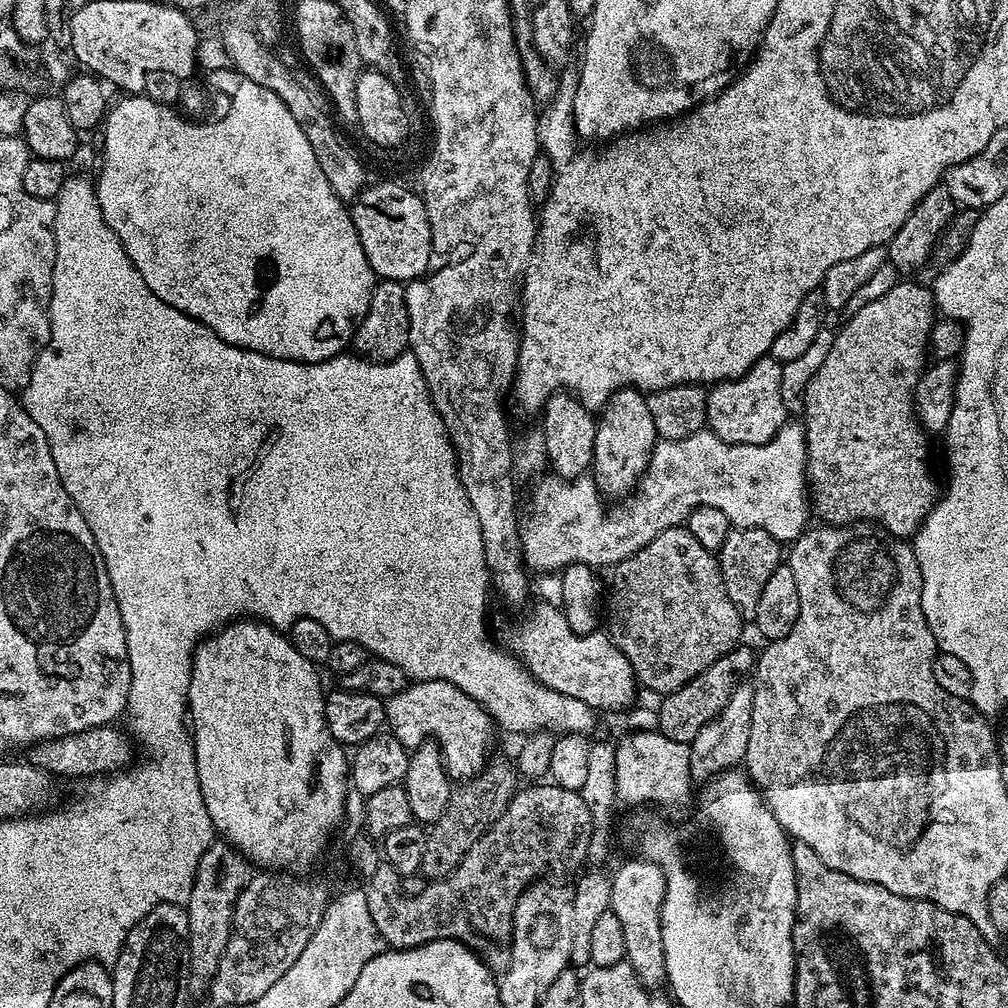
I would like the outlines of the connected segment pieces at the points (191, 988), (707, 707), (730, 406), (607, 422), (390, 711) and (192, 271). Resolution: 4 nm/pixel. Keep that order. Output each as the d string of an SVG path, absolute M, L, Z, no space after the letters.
M220 838L207 848L198 862L198 870L194 878L194 886L186 893L186 907L190 922L190 970L188 971L188 991L193 997L209 991L212 979L218 970L218 962L222 962L222 954L226 954L226 942L230 942L232 919L238 902L238 894L250 883L254 875L254 865L243 852Z
M737 647L718 658L718 662L714 662L714 666L706 666L706 670L698 674L698 678L686 682L686 686L667 693L661 699L664 701L658 704L658 730L662 735L674 742L691 745L698 730L702 730L702 726L710 723L724 709L737 684L741 683L742 678L747 677L744 675L753 671L754 652L752 656L751 650L744 647Z
M771 354L764 356L737 380L721 380L708 392L707 427L719 440L728 444L758 446L770 442L789 419L790 413L782 400L783 364Z
M619 388L599 409L594 434L591 475L605 498L623 498L636 486L656 449L654 418L650 418L648 397L638 388Z
M418 680L409 683L398 694L387 697L384 700L384 719L387 731L398 738L404 748L411 750L431 740L439 744L440 751L444 753L444 766L453 781L463 782L477 776L489 759L488 747L492 744L492 726L494 728L492 716L472 695L445 680Z
M228 66L217 67L207 76L222 95L228 96L228 113L213 124L191 124L193 121L181 115L176 108L177 113L172 108L160 108L159 102L151 100L148 94L141 98L128 94L123 97L125 100L111 105L102 124L104 169L96 184L96 197L100 199L107 228L114 230L130 262L134 262L138 274L142 274L142 282L146 282L146 286L150 286L150 290L154 290L162 302L202 322L228 344L279 360L298 360L302 364L317 364L332 356L339 356L351 345L360 317L367 314L374 287L374 273L362 250L351 211L345 201L339 200L334 190L330 190L330 182L326 182L326 174L322 174L322 166L318 166L318 158L314 158L314 146L306 142L302 126L294 122L294 117L286 106L282 106L282 98L278 98L278 94L266 90L266 86L258 86L258 82L250 82L250 78Z

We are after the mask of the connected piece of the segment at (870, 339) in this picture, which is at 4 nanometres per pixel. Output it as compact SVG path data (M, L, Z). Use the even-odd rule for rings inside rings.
M897 282L893 288L886 290L886 294L882 294L882 298L874 298L874 302L866 302L866 306L862 306L862 310L858 310L858 314L848 316L845 319L845 324L838 328L833 338L833 346L830 348L830 352L826 355L826 358L822 361L817 372L809 380L809 384L805 386L803 396L803 411L802 411L802 423L804 425L804 437L806 438L806 450L808 451L808 486L810 489L810 508L814 513L817 521L823 522L825 525L830 524L853 524L856 520L870 520L873 524L879 524L880 527L886 528L890 534L899 536L901 538L915 537L916 533L920 531L920 528L924 524L924 519L928 517L929 510L936 505L938 499L938 488L936 492L936 480L932 477L932 472L928 469L928 440L923 428L920 426L920 421L916 418L916 409L914 407L914 397L916 394L916 382L920 378L920 373L924 371L926 367L926 359L924 360L924 352L926 356L926 349L929 347L932 338L932 325L936 323L938 319L938 309L936 307L936 297L931 287L923 288L920 284L904 284L904 282Z

